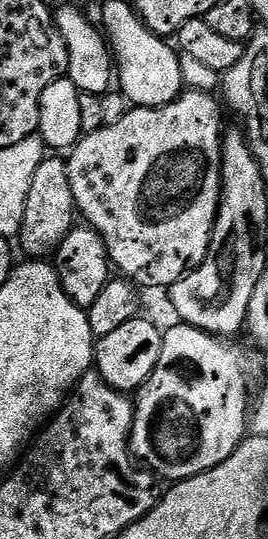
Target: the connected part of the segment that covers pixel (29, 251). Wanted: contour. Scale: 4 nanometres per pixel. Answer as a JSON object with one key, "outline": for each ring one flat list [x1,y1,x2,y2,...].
{"outline":[[42,158,39,169,35,169,35,177,31,177,31,189,27,189,27,205,23,209,23,225,19,242,21,251,33,261,45,261,56,256,59,245,69,236,75,226,77,202,71,193,71,177,69,165,64,158]]}

